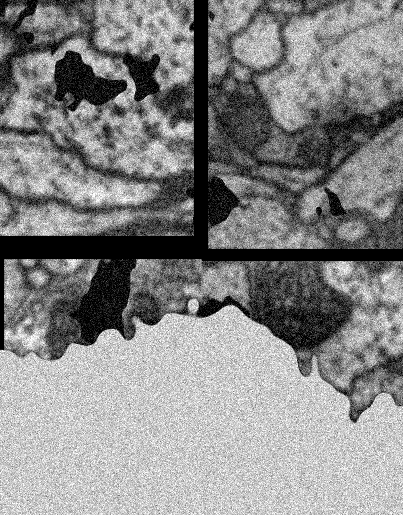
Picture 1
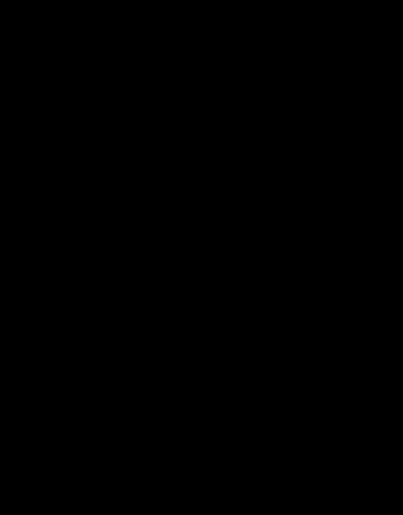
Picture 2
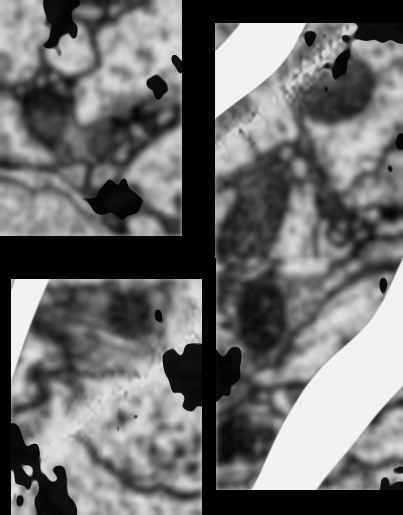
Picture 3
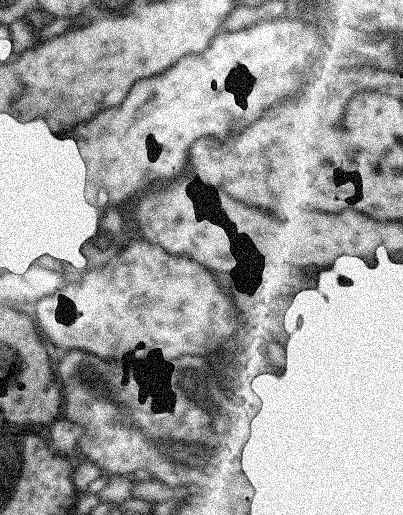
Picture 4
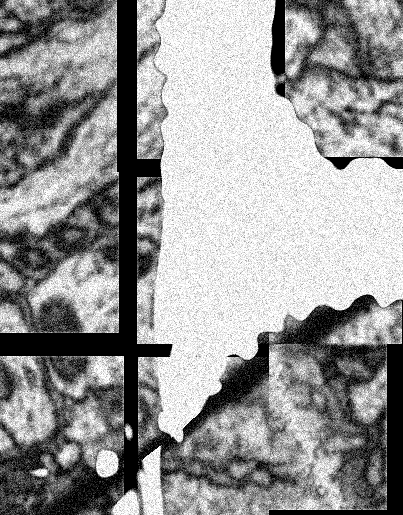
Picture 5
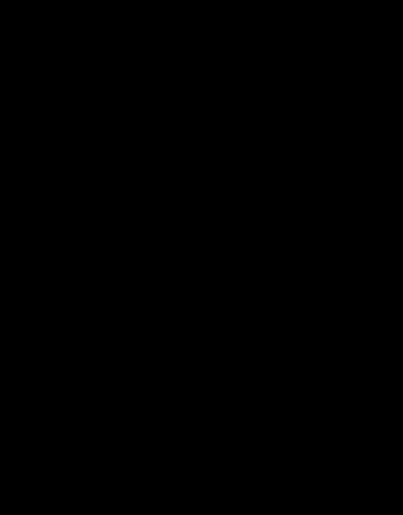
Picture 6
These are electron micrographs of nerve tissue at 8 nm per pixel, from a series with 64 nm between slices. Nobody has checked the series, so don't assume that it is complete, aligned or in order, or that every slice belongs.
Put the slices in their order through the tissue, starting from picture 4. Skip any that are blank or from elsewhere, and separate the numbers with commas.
4, 5, 3, 1

